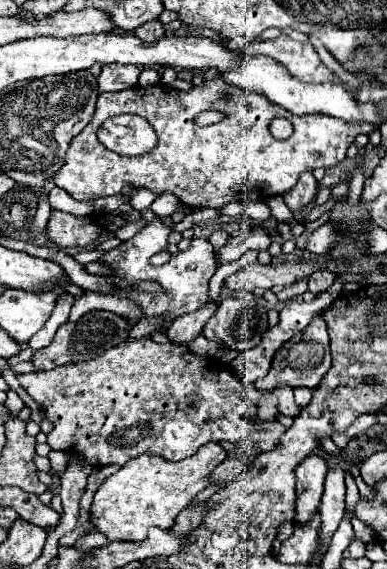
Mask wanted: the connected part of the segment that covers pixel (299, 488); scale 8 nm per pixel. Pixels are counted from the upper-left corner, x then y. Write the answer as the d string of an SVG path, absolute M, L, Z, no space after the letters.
M308 456L296 466L296 516L294 522L308 522L320 506L324 492L326 460L320 456Z

